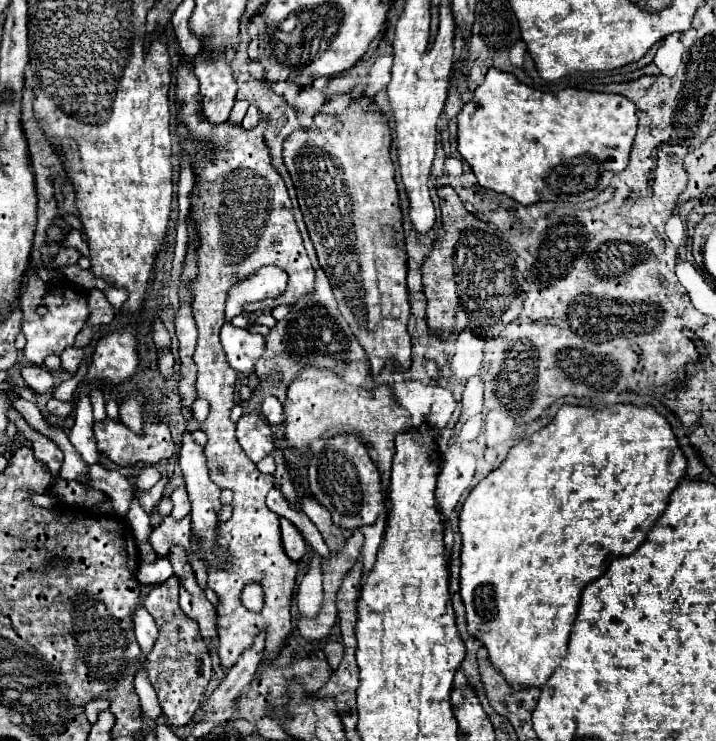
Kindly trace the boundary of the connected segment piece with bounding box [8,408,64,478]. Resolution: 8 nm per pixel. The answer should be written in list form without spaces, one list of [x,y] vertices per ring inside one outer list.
[[[10,408],[8,420],[14,422],[16,428],[18,428],[18,432],[20,432],[22,436],[26,436],[26,438],[32,442],[34,456],[36,456],[38,460],[42,460],[42,462],[50,468],[52,476],[56,478],[58,472],[60,472],[60,466],[62,466],[62,460],[64,460],[62,450],[60,450],[60,448],[58,448],[50,438],[46,438],[46,436],[42,436],[40,432],[32,430],[32,428],[28,426],[28,422],[26,422],[26,420],[24,420],[24,418],[14,410],[14,408]]]

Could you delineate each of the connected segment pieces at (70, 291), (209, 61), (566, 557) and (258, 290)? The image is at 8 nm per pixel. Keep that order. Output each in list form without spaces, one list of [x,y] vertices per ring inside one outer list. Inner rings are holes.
[[[26,274],[26,290],[22,292],[20,308],[22,308],[22,326],[20,326],[20,330],[26,336],[24,356],[30,364],[42,364],[46,360],[46,356],[62,354],[64,348],[74,346],[76,334],[82,330],[82,326],[86,324],[86,318],[90,316],[86,290],[82,290],[76,284],[70,284],[70,282],[46,284],[38,278],[38,274]],[[38,306],[46,306],[48,314],[38,316],[36,314]]]
[[[212,50],[208,56],[198,54],[194,74],[200,82],[200,112],[212,124],[228,120],[236,100],[236,80],[232,78],[226,54]]]
[[[564,404],[554,420],[536,432],[530,440],[518,442],[506,456],[500,468],[490,472],[482,482],[478,482],[468,494],[462,510],[460,510],[460,534],[462,534],[462,568],[460,568],[460,596],[466,606],[468,632],[480,640],[480,644],[488,650],[488,658],[492,666],[504,674],[506,682],[514,686],[514,690],[522,688],[542,688],[544,680],[548,680],[554,670],[560,666],[562,656],[566,654],[568,638],[572,624],[578,614],[578,602],[584,586],[594,582],[608,570],[610,562],[620,556],[632,554],[648,536],[658,516],[664,512],[672,490],[680,484],[686,472],[686,458],[678,448],[674,432],[664,416],[660,416],[652,406],[634,406],[634,404],[614,404],[610,408],[586,408],[586,406],[568,406]]]
[[[262,266],[242,282],[236,282],[230,288],[224,320],[230,322],[234,316],[242,314],[242,306],[248,302],[260,302],[266,298],[276,298],[286,290],[288,274],[278,266]]]

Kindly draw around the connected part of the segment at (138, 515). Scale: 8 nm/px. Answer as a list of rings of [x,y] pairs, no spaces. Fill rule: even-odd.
[[[132,498],[132,506],[128,512],[128,524],[132,528],[132,534],[137,542],[149,543],[150,532],[150,518],[148,514],[142,510],[142,506],[138,504],[136,498]]]

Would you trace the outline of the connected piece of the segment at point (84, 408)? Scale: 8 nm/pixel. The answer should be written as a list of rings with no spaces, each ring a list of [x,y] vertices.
[[[80,394],[74,404],[74,426],[70,430],[70,442],[84,456],[86,464],[98,464],[98,460],[100,460],[92,424],[94,424],[94,418],[92,418],[90,398],[88,398],[88,394]]]

